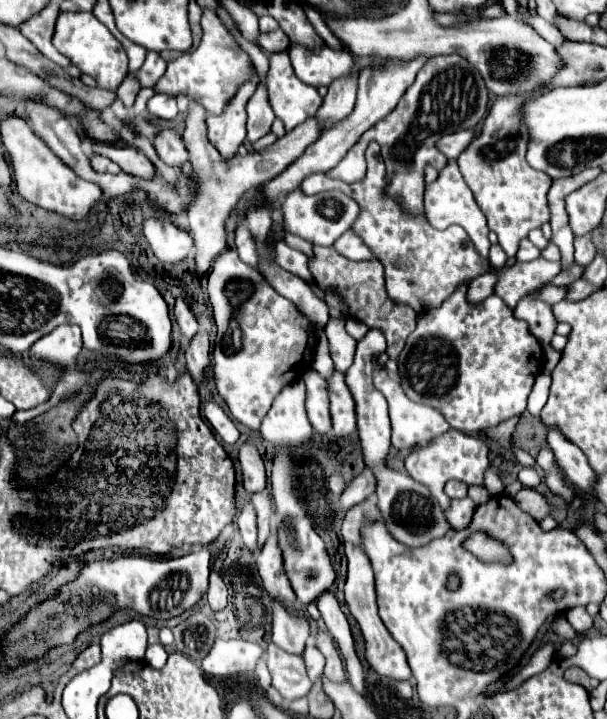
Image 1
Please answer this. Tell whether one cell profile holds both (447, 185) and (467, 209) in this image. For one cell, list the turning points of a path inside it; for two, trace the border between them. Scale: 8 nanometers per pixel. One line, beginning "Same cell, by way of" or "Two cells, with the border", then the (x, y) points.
Same cell, by way of (450, 207)

